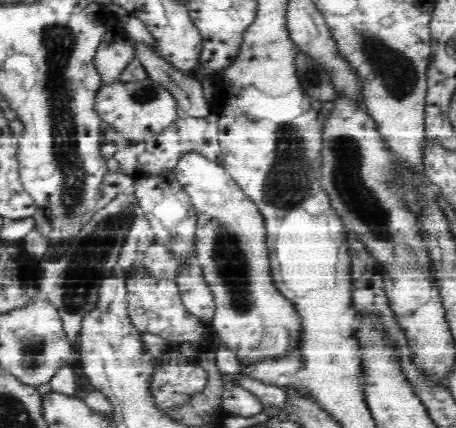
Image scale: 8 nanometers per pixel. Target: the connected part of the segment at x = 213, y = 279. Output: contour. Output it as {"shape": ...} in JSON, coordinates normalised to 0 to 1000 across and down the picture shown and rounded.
{"shape":[[[430,357],[401,364],[379,397],[386,423],[395,428],[434,502],[432,607],[445,631],[445,647],[467,689],[471,731],[465,759],[493,797],[493,808],[509,818],[531,855],[570,846],[610,846],[627,832],[645,832],[667,804],[667,748],[640,706],[610,682],[592,645],[596,617],[583,579],[583,514],[566,479],[535,453],[520,421],[491,397],[487,386],[465,379]]]}

